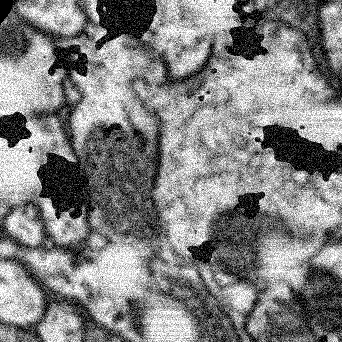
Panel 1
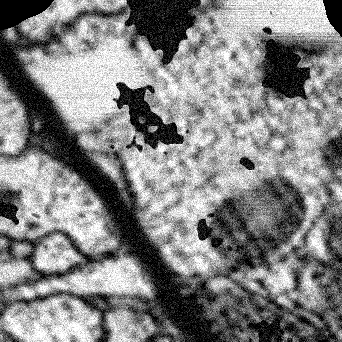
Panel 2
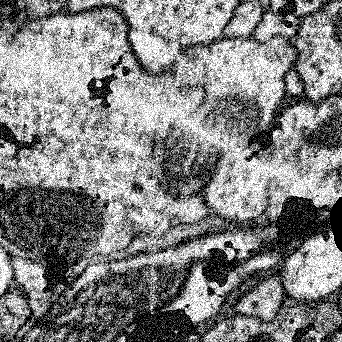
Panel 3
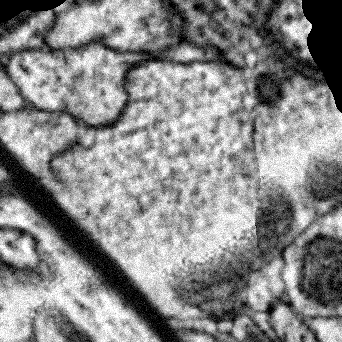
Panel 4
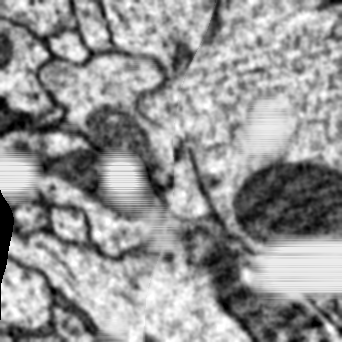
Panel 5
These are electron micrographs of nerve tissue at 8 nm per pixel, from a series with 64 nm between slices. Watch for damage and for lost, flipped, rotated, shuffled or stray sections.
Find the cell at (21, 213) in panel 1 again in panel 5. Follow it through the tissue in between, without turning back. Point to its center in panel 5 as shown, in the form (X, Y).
(68, 226)

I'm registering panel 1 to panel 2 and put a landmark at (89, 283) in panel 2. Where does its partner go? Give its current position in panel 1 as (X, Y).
(40, 266)

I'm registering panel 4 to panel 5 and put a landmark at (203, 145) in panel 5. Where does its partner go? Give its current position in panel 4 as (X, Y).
(107, 230)

